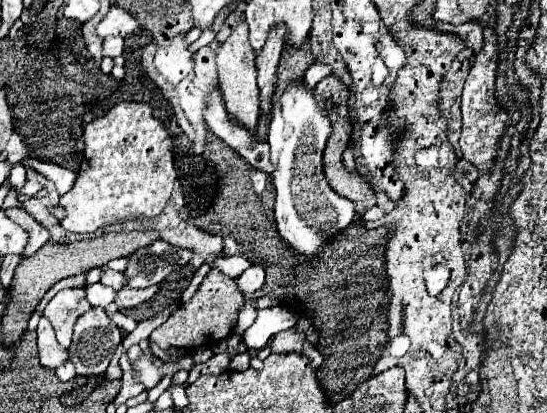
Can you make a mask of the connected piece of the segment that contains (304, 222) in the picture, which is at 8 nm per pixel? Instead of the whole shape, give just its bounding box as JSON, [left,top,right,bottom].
[268,80,354,254]

